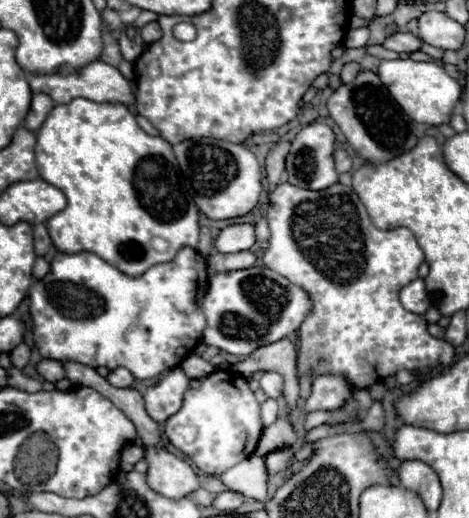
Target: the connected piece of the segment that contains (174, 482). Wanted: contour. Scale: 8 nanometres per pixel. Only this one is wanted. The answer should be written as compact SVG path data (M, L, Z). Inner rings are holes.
M148 447L146 449L148 461L148 485L156 489L156 493L168 499L182 499L188 497L192 491L200 489L200 481L196 471L176 453L168 449Z

